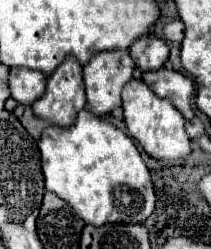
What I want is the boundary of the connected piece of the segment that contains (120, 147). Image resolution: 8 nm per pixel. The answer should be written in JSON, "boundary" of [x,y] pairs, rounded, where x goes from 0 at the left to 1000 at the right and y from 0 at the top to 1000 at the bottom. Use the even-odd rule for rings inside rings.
{"boundary":[[[389,442],[370,450],[351,506],[332,514],[265,514],[265,506],[209,514],[180,594],[199,635],[199,699],[209,699],[218,763],[256,771],[275,795],[322,811],[341,843],[360,843],[360,859],[379,859],[379,876],[408,900],[436,900],[436,908],[673,900],[730,851],[739,779],[720,755],[711,691],[673,651],[673,627],[635,586],[626,554],[597,546],[569,514],[531,506],[521,490],[455,474],[417,442]]]}

